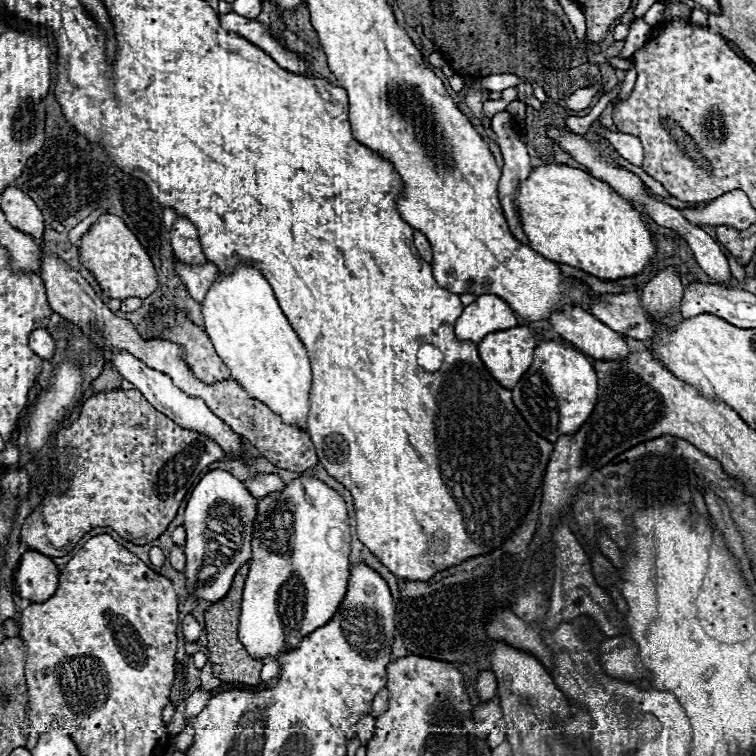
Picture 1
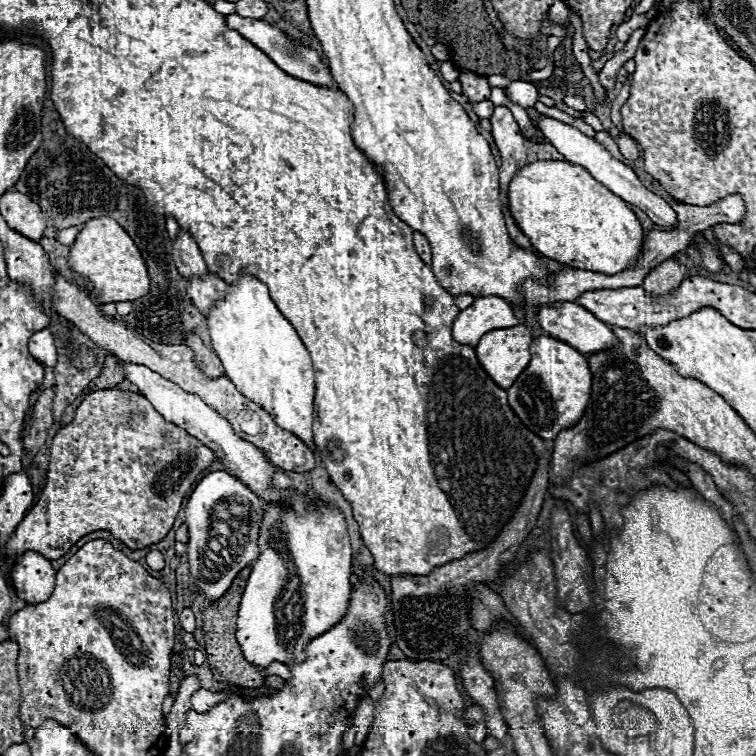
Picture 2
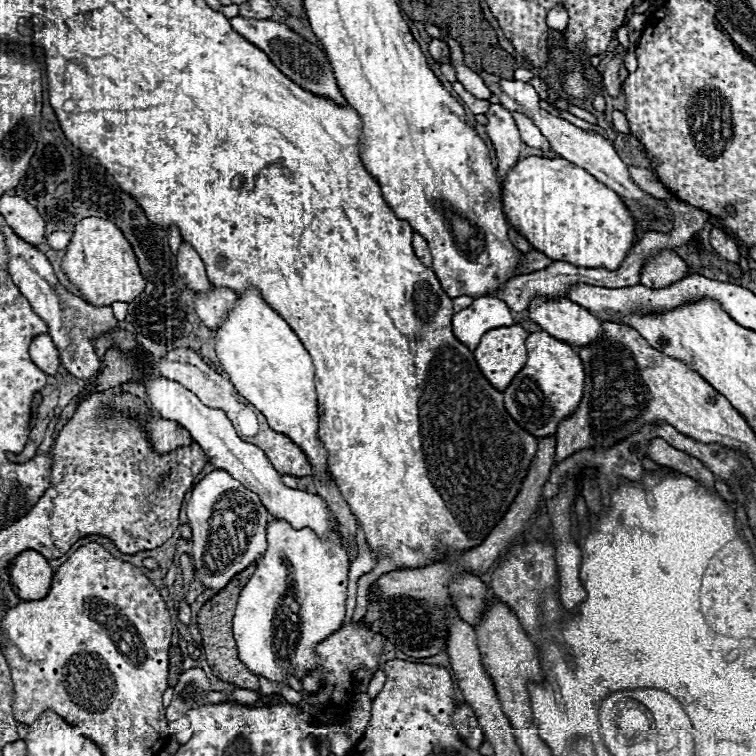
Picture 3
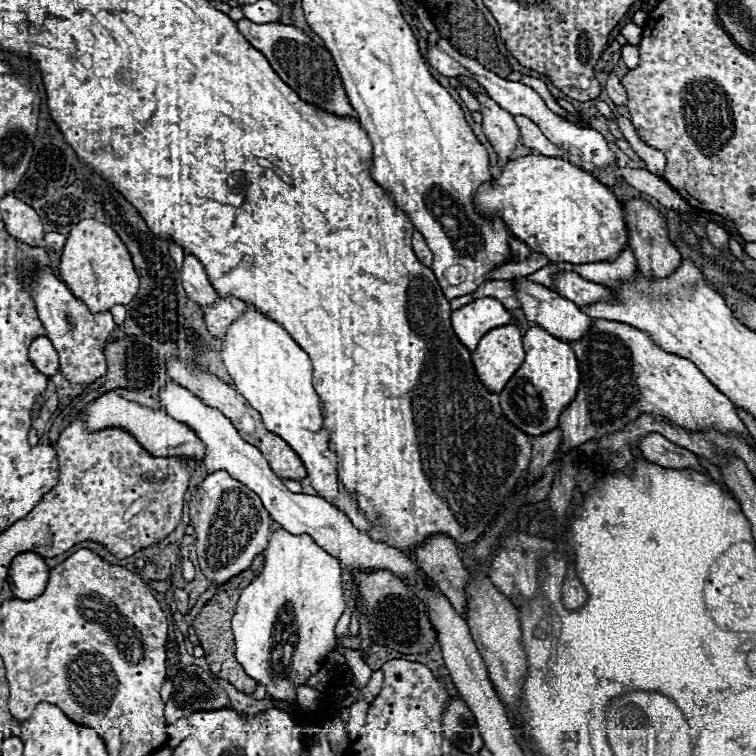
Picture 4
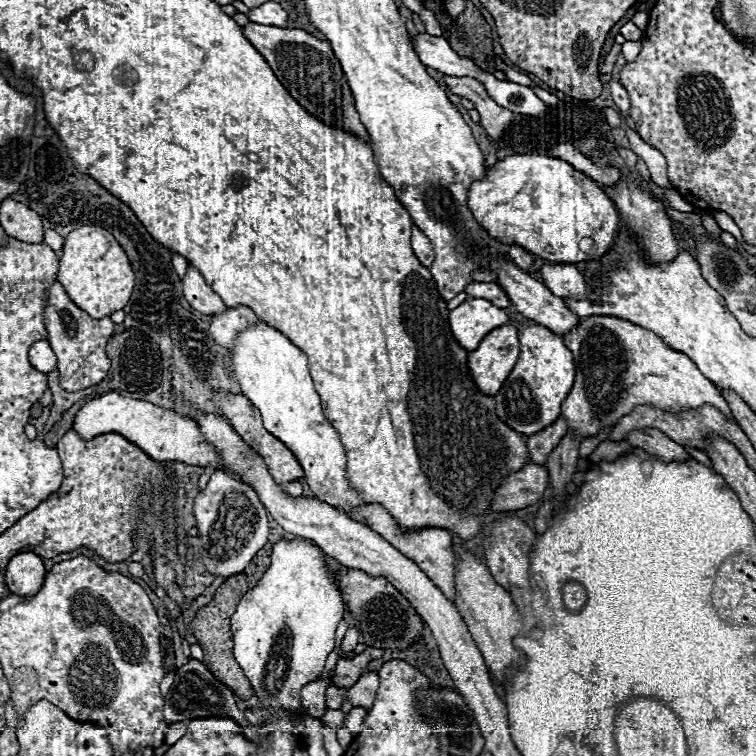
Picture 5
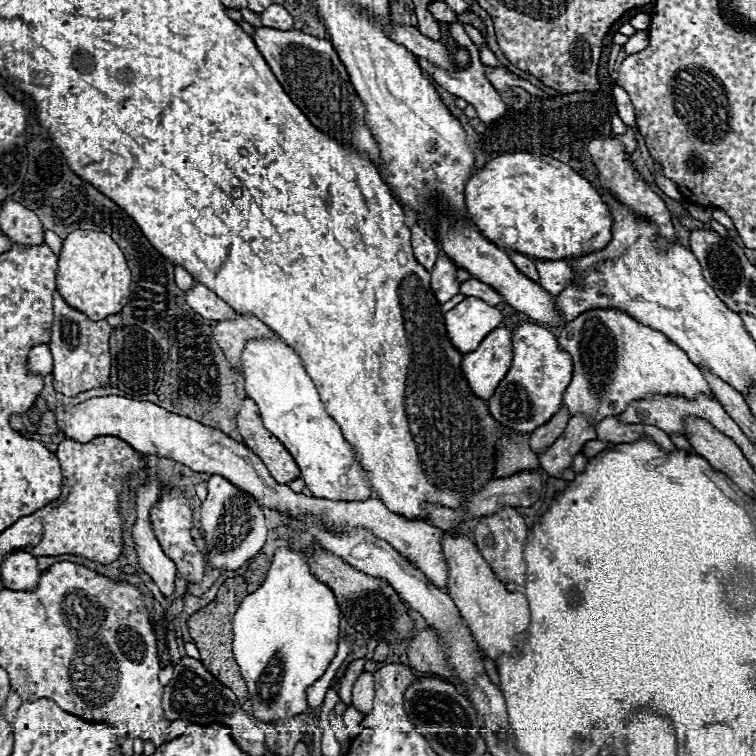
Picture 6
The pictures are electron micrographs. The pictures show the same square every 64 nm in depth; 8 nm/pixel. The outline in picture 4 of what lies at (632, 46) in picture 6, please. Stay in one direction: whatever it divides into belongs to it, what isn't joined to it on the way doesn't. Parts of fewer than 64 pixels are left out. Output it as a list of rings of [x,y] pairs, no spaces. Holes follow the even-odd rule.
[[[624,44],[622,46],[622,60],[626,62],[628,68],[636,68],[636,64],[638,64],[638,46]]]

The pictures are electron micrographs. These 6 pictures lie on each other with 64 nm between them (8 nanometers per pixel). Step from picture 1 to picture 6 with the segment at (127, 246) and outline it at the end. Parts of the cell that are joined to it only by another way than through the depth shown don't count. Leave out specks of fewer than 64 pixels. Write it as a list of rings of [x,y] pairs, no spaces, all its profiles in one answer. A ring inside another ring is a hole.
[[[76,230],[68,234],[58,254],[56,290],[68,306],[86,314],[90,320],[104,320],[108,314],[118,314],[130,296],[130,270],[118,244],[96,230]]]

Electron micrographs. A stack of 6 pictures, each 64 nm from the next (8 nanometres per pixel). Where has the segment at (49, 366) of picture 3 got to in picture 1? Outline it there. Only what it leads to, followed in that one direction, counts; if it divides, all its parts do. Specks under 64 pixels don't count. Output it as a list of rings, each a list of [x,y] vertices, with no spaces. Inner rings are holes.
[[[38,328],[30,334],[30,348],[42,358],[52,360],[54,358],[54,340],[46,328]]]

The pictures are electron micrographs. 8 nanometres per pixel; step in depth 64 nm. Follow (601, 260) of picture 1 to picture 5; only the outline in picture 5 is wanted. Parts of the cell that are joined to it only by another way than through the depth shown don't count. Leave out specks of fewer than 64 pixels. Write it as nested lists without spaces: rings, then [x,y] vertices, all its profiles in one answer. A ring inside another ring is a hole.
[[[514,154],[498,160],[488,168],[482,180],[472,182],[468,190],[468,208],[472,210],[476,222],[502,244],[522,246],[526,252],[548,260],[548,262],[584,262],[600,258],[610,250],[618,232],[618,210],[604,190],[576,170],[572,164],[560,158],[534,156],[534,154]]]

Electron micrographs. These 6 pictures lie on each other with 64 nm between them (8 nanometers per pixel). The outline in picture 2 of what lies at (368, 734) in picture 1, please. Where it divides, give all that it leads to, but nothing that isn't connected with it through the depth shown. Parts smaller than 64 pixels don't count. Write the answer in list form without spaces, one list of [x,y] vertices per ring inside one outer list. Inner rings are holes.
[[[364,698],[360,700],[360,706],[356,706],[356,712],[354,712],[354,744],[356,746],[362,746],[366,736],[368,736],[368,730],[374,722],[374,704],[370,698]]]

